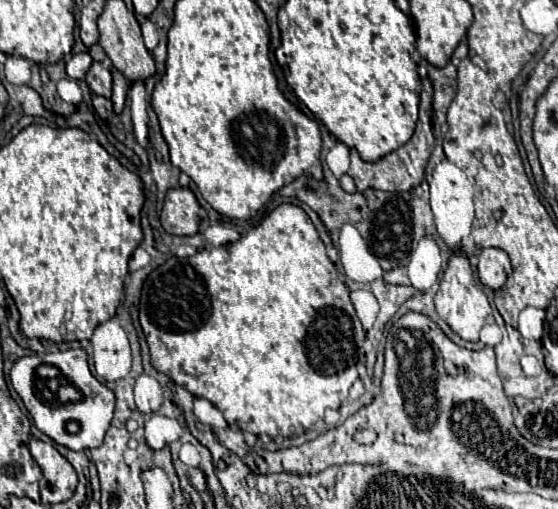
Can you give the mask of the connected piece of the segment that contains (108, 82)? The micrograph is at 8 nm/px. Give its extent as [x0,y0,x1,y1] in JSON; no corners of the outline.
[86,61,112,97]

